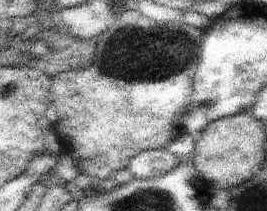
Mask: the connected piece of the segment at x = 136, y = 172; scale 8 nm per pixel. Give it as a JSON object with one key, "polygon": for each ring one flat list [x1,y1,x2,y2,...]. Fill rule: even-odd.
{"polygon":[[148,149,130,159,129,172,137,179,154,179,174,170,182,159,166,149]]}

